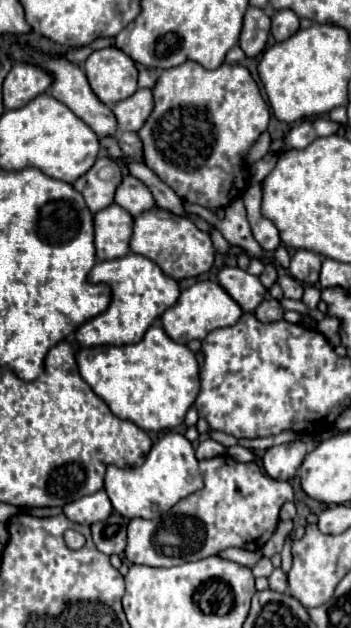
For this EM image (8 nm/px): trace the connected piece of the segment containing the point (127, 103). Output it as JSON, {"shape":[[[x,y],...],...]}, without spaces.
{"shape":[[[148,88],[136,90],[126,100],[114,104],[112,114],[118,122],[118,132],[136,132],[152,112],[152,92]]]}

